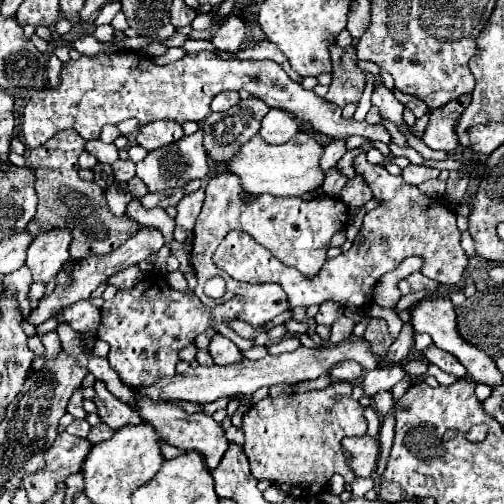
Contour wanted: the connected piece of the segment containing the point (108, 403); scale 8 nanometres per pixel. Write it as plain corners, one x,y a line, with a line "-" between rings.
96,382
94,388
96,388
94,402
96,402
96,408
98,408
98,414
100,414
102,422
106,422
114,430
124,428
126,424
130,424
130,426
142,424
142,418
132,408
128,408
122,400
116,400
116,396
112,396
104,388
104,384

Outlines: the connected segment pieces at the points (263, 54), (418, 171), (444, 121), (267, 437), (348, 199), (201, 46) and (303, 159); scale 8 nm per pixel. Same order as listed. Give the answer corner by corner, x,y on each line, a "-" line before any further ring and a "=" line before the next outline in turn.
260,40
260,42
256,42
250,48
238,50
234,56
240,58
240,60
264,60
264,58
270,58
270,60
282,64
282,68
286,70
286,73
292,80
302,83
303,78
291,68
290,64
288,64
288,58
278,50
276,44
272,44
268,40
=
410,164
408,168
402,170
404,182
406,182
406,184
414,184
414,186
418,186
418,184
430,180
430,178
438,178
438,174
440,174
440,170
436,170
436,168
428,168
428,166
412,166
412,164
=
460,96
432,112
430,124
422,136
426,146
430,146
432,150
446,150
446,152
452,152
458,146
458,138
454,134
454,124
456,124
458,116
464,112
468,100
470,100
470,96
=
332,382
324,390
264,398
244,416
244,452
252,456
252,474
258,480
270,480
286,494
308,500
320,494
332,474
342,474
350,484
356,476
348,468
348,456
342,452
344,436
366,434
364,406
350,398
350,382
=
356,174
352,180
348,180
340,192
340,200
344,200
344,204
348,204
348,208
358,208
358,206
366,204
370,198
372,198
372,190
368,188
368,184
364,182
364,178
360,174
=
191,39
185,41
182,48
187,53
195,53
203,50
207,50
215,53
216,50
215,46
212,44
211,41
191,40
=
298,132
292,140
280,146
266,144
260,136
254,136
248,144
240,148
236,160
228,162
228,170
242,178
244,190
250,194
272,194
272,196
302,196
314,192
324,184
324,170
320,168
320,158
324,146
318,144
310,134

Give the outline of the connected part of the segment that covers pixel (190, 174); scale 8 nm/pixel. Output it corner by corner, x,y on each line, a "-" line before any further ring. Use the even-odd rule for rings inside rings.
202,130
180,138
172,146
164,146
164,148
148,152
148,156
136,164
136,176
146,182
148,192
160,192
174,186
186,186
194,178
208,176
208,172
210,172
210,166
208,166
208,156
202,146

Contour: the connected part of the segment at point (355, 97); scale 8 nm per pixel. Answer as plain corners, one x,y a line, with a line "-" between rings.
334,46
330,48
332,56
332,84
328,94
324,96
328,102
338,104
344,108
346,104
358,104
364,88
366,88
366,76
362,68
358,66
358,56
356,56
356,46

